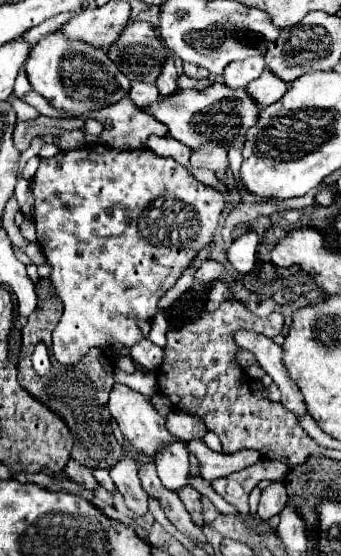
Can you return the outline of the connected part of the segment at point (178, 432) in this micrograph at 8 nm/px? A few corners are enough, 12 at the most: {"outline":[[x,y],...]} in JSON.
{"outline":[[173,409],[167,431],[183,441],[203,439],[203,421]]}

